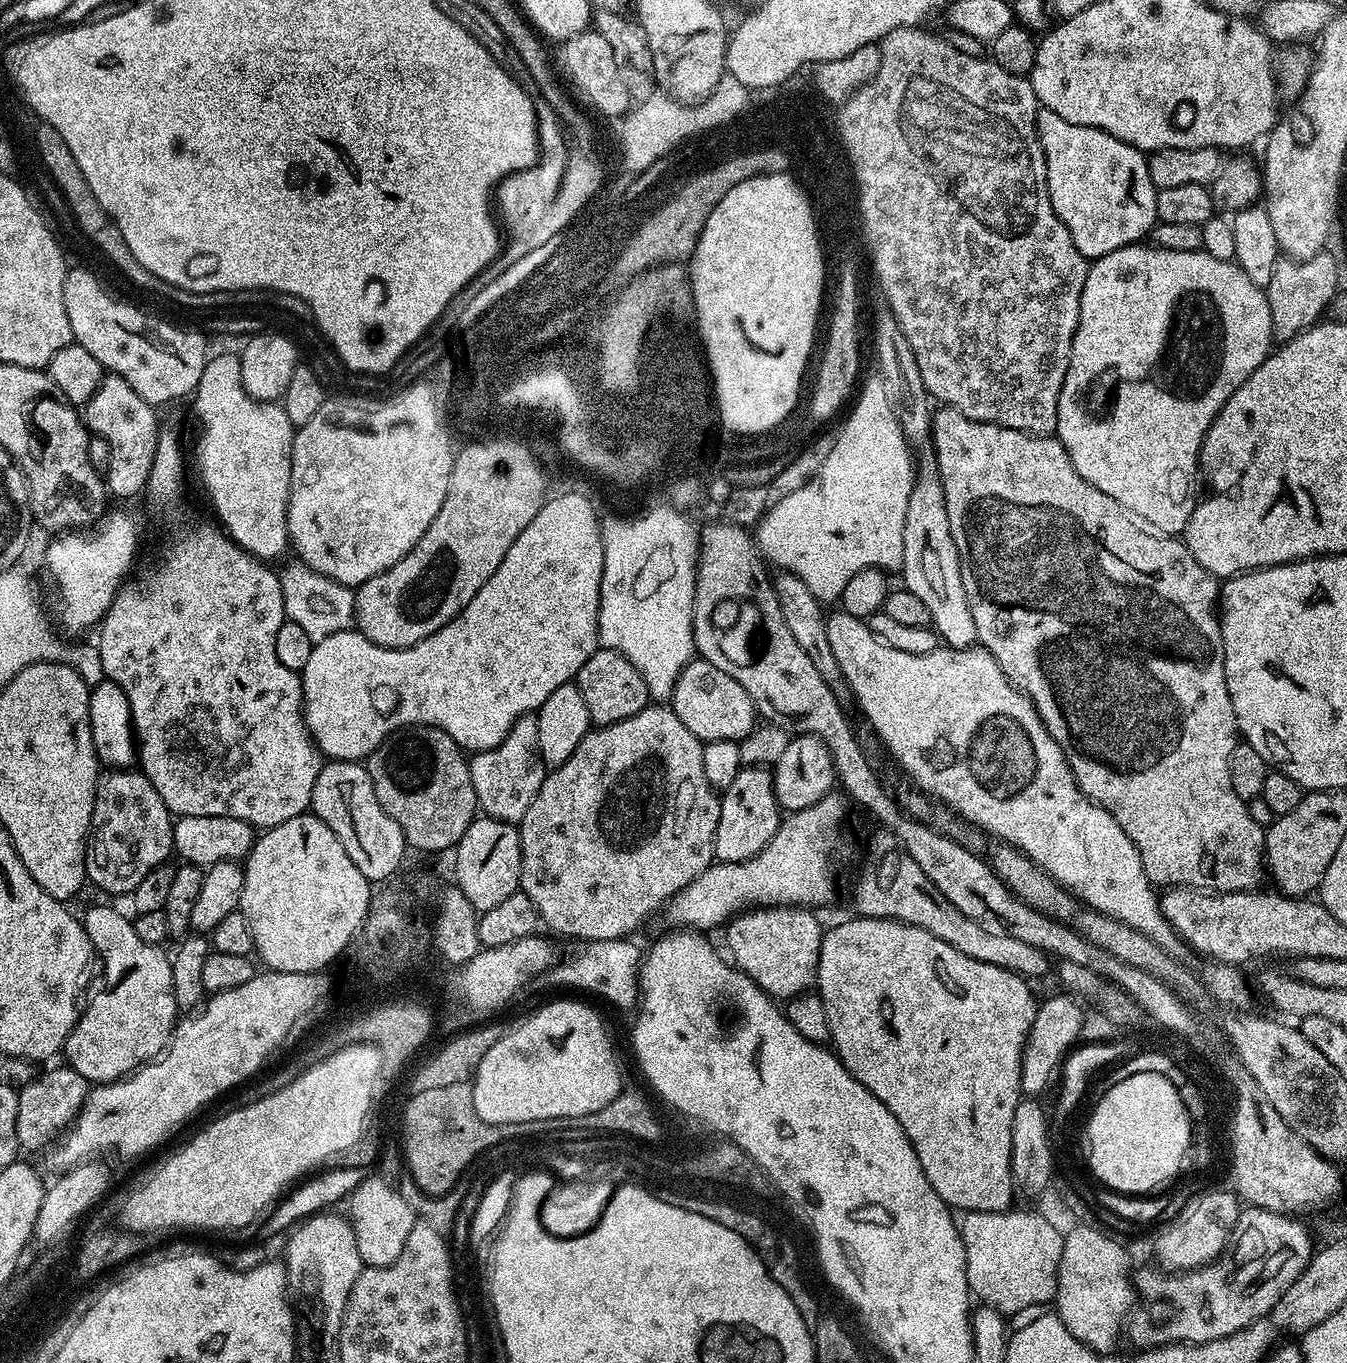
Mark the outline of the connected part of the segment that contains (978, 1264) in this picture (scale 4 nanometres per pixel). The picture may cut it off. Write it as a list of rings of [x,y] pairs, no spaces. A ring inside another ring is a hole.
[[[1016,1211],[967,1212],[959,1227],[966,1250],[967,1282],[971,1295],[1004,1316],[1055,1299],[1065,1237],[1063,1231],[1059,1231],[1046,1217],[1036,1212]]]

